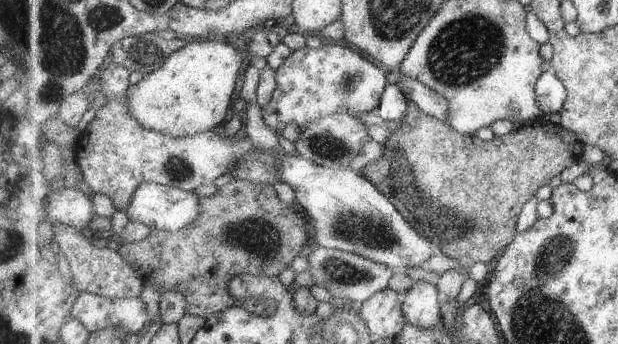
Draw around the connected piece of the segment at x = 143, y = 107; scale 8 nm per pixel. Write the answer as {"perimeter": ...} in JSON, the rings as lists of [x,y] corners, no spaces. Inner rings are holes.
{"perimeter":[[[222,38],[189,42],[174,52],[161,68],[132,84],[127,94],[129,110],[141,126],[175,137],[221,129],[231,115],[231,102],[241,72],[243,55]]]}

